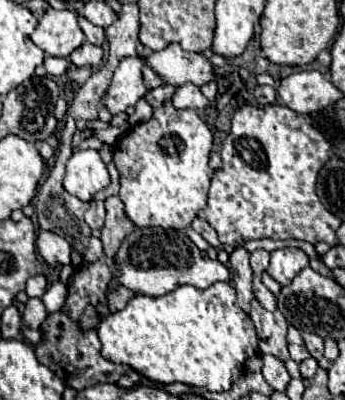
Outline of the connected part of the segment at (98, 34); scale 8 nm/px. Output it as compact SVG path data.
M77 16L77 20L79 20L81 30L83 30L85 36L87 36L87 42L91 42L91 44L95 44L95 46L101 46L101 44L105 42L105 30L103 30L103 28L91 24L91 22L89 22L87 18L83 18L83 16Z

